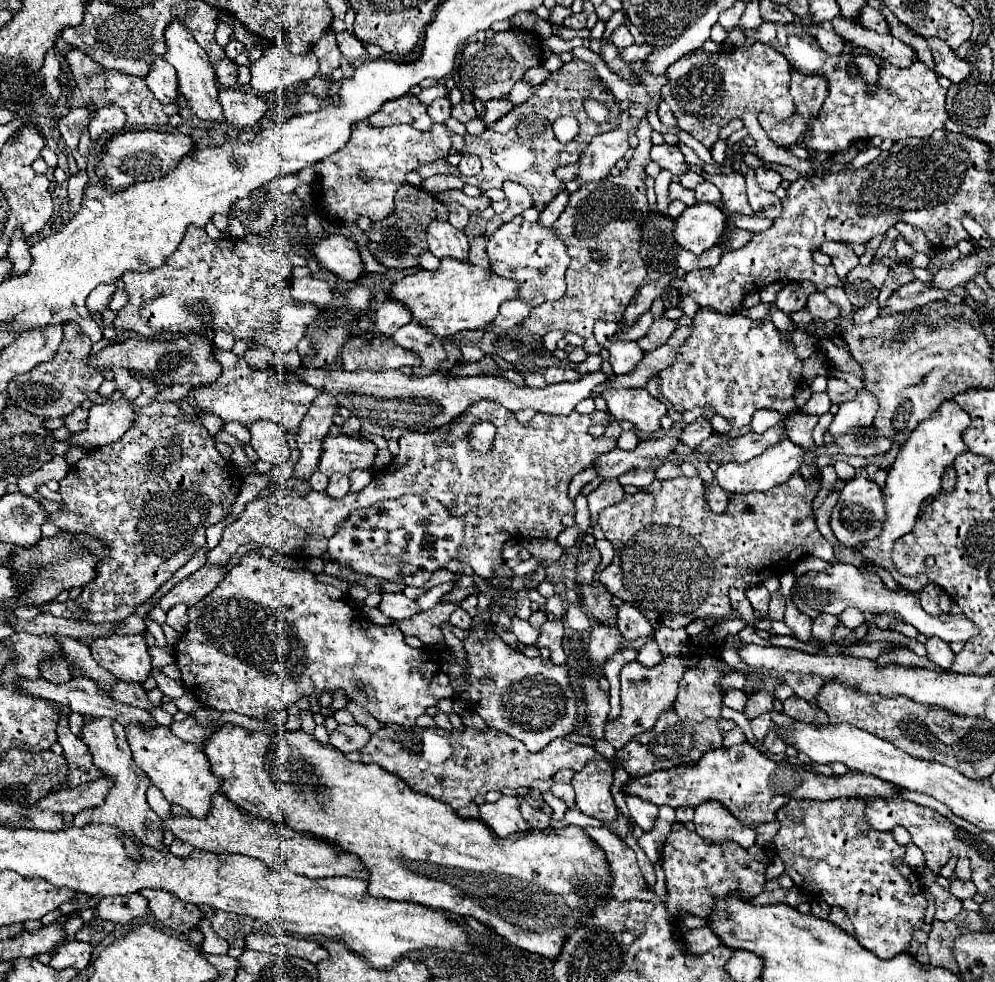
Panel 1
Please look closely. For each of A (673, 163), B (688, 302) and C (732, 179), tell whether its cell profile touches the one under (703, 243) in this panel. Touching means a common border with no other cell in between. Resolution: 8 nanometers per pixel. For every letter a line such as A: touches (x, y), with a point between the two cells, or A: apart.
A: apart
B: apart
C: touches (723, 211)

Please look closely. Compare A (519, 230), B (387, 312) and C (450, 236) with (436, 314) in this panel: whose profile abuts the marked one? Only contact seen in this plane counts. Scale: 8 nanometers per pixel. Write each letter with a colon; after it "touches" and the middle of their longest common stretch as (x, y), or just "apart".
A: touches (508, 278)
B: touches (403, 303)
C: touches (454, 257)

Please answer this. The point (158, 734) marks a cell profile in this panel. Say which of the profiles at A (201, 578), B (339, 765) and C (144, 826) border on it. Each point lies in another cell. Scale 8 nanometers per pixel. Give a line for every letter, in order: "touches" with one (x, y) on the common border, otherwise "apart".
A: apart
B: touches (211, 768)
C: touches (132, 757)

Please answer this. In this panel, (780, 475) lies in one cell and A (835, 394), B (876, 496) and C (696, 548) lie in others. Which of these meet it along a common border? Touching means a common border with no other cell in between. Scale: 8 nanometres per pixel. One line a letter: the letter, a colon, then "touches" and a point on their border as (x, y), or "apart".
A: apart
B: apart
C: touches (765, 490)

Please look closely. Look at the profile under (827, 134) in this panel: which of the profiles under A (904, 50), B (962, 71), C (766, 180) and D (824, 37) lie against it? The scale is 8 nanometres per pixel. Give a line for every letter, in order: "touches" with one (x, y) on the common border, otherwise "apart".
A: touches (896, 65)
B: touches (934, 71)
C: apart
D: touches (823, 48)

